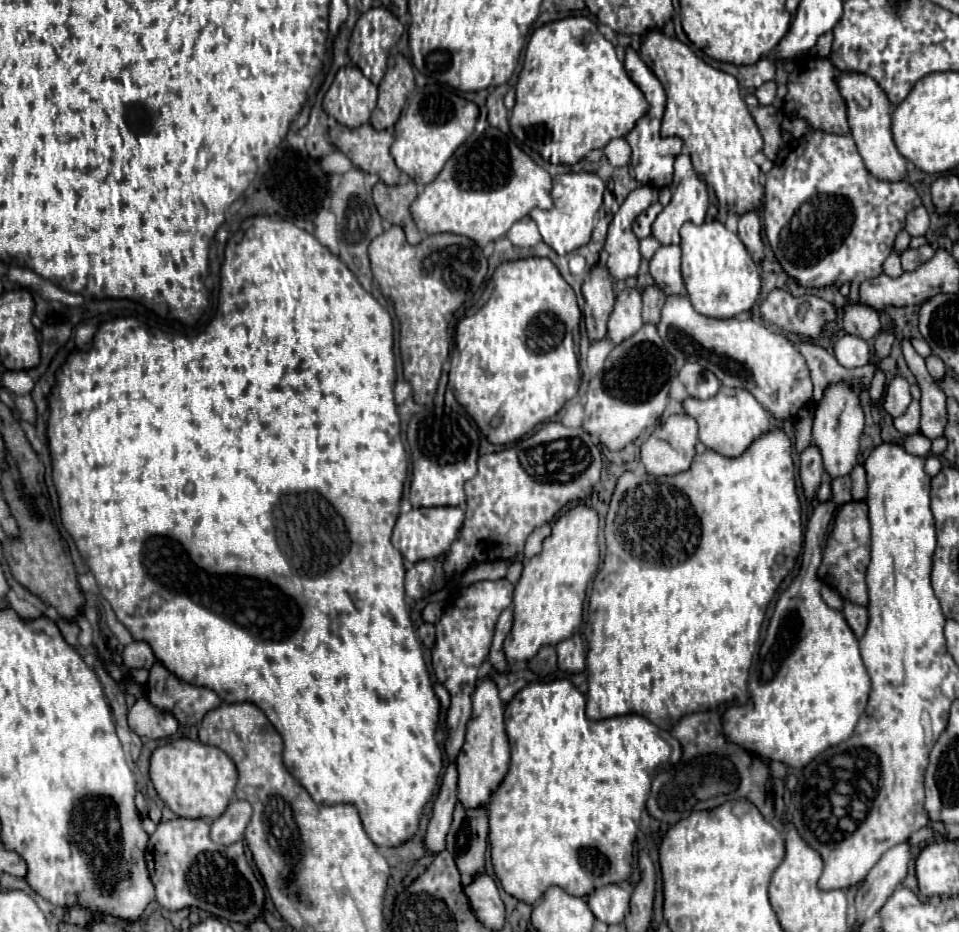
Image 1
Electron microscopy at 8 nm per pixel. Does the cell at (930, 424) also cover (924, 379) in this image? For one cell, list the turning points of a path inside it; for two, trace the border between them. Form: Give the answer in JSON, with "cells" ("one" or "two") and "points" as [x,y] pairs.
{"cells":"one","points":[[926,404]]}

